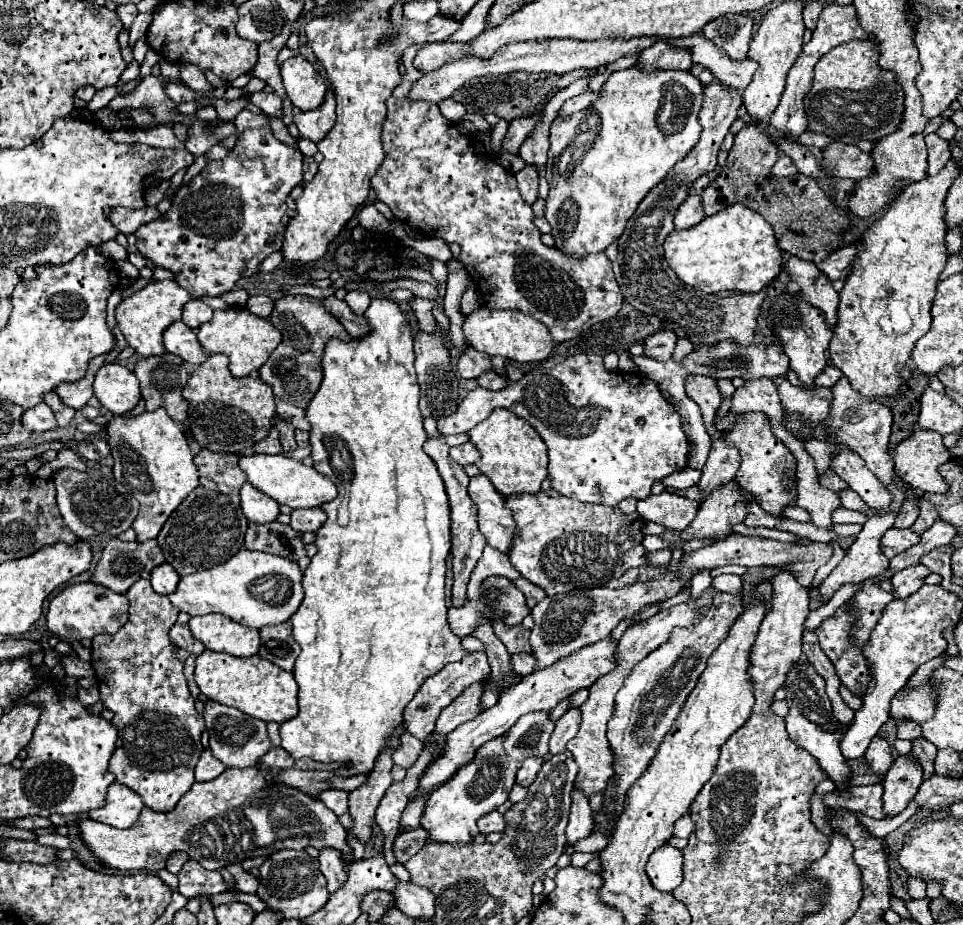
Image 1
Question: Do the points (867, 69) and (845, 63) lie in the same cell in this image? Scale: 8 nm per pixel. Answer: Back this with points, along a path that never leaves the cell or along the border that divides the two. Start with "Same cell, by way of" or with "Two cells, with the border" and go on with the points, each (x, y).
Same cell, by way of (856, 70)

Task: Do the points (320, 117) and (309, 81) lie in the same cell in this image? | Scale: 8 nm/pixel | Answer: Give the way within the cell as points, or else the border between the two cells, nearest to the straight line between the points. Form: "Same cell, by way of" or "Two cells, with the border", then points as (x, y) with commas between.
Two cells, with the border (296, 111), (309, 112), (310, 110), (316, 110), (316, 108), (319, 108), (324, 103), (327, 91), (330, 88)

